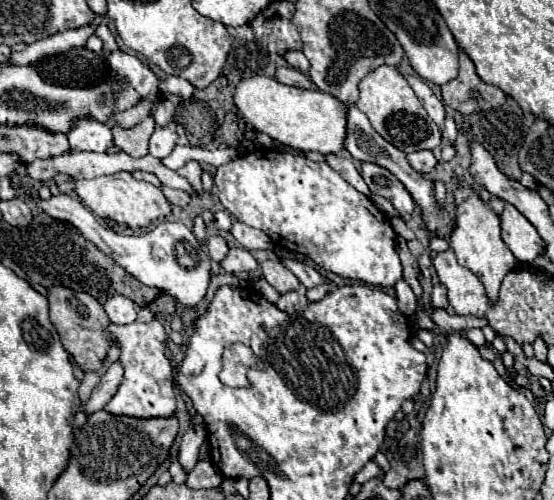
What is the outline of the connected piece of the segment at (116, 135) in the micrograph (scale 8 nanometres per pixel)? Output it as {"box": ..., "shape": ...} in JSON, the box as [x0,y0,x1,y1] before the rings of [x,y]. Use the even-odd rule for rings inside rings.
{"box":[111,117,155,158],"shape":[[[147,117],[129,129],[114,124],[111,128],[114,143],[133,158],[144,157],[148,154],[148,142],[155,128],[154,123],[152,117]]]}

